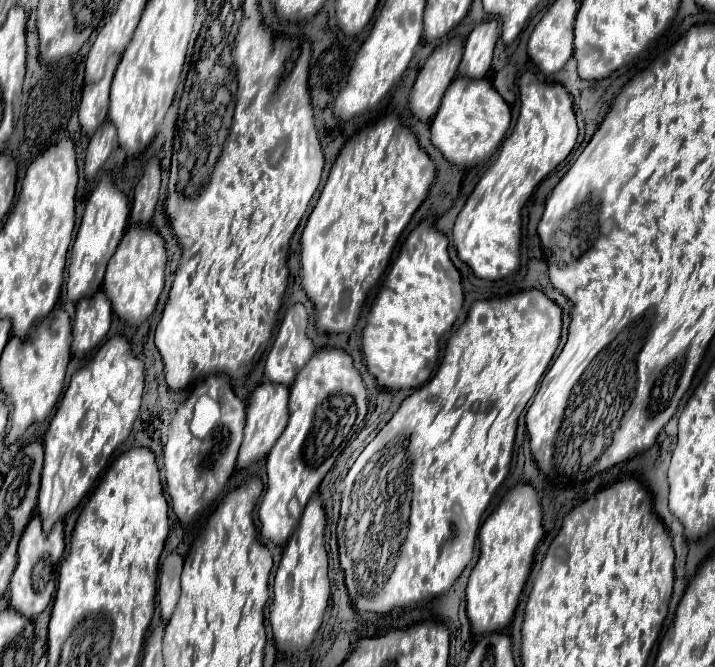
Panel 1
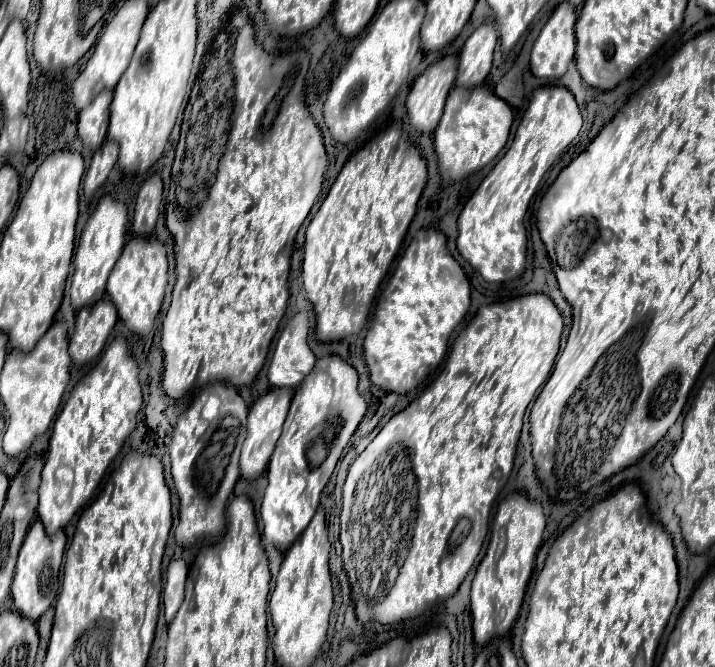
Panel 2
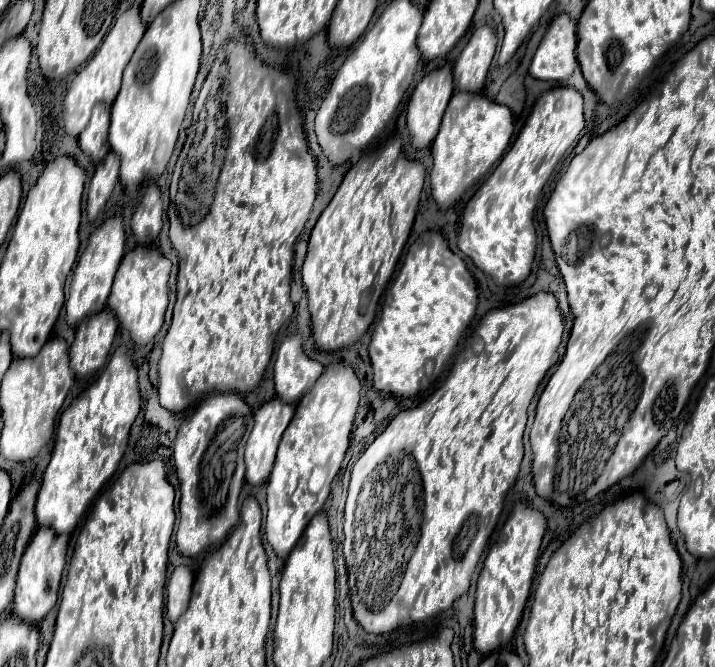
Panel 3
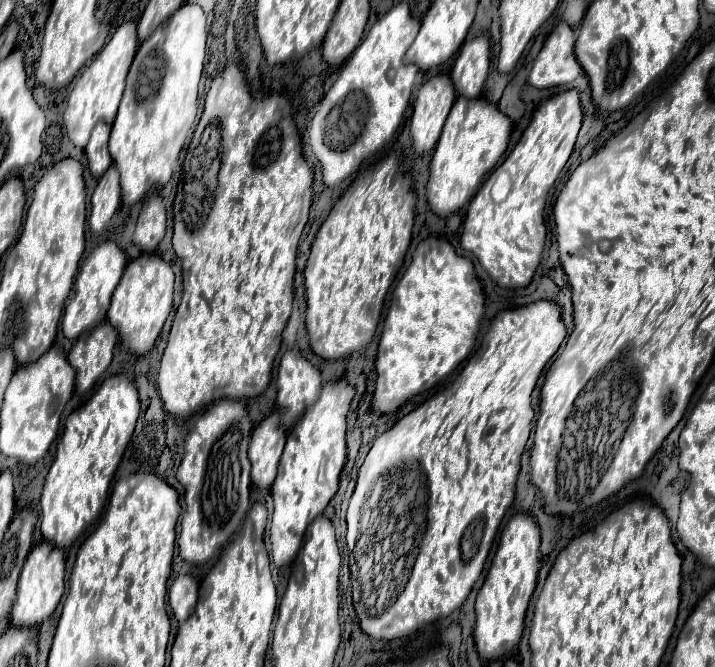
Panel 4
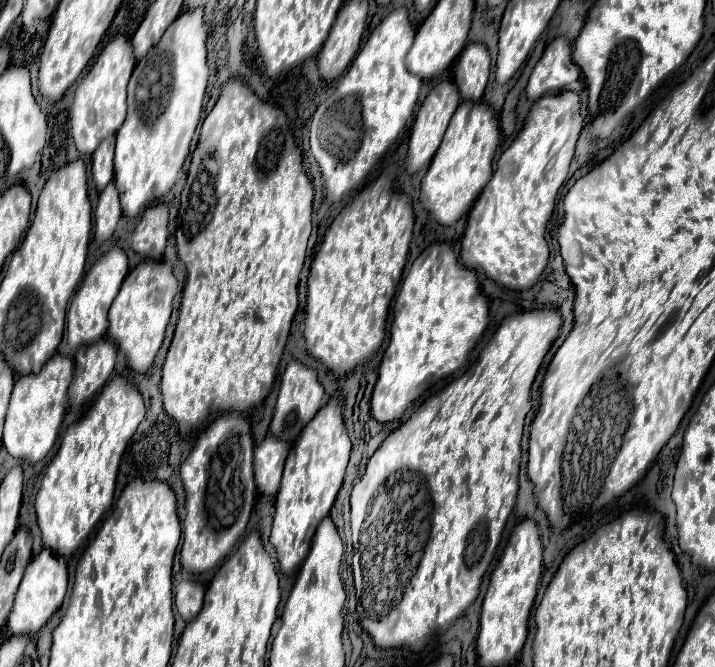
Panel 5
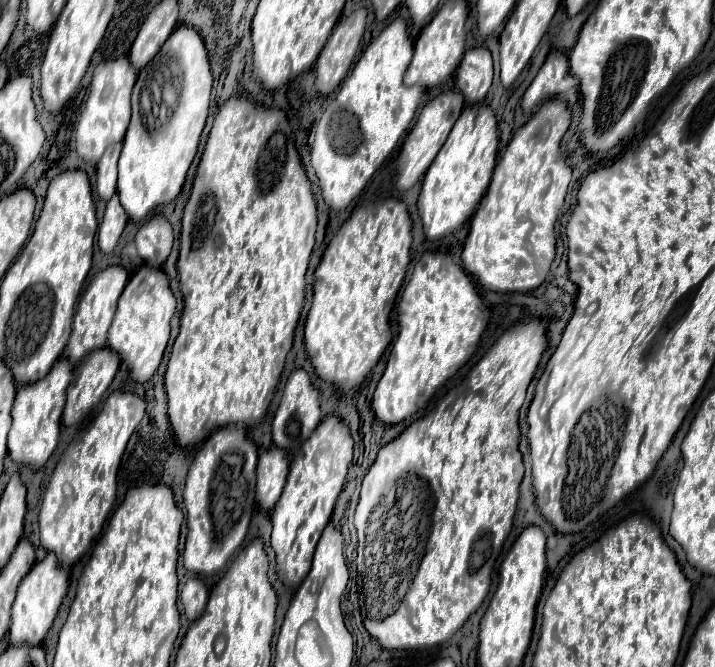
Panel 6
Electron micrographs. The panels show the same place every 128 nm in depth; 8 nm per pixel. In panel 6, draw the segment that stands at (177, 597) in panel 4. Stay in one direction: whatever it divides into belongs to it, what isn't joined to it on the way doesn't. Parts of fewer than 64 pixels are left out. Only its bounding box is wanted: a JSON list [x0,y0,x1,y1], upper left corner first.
[180,578,208,620]

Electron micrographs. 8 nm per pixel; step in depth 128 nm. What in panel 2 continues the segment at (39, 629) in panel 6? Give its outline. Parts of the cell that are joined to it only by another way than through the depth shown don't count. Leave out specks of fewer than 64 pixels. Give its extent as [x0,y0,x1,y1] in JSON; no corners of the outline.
[12,520,52,620]

